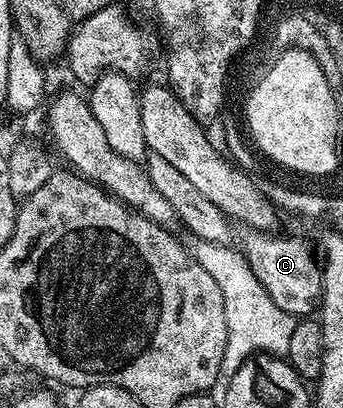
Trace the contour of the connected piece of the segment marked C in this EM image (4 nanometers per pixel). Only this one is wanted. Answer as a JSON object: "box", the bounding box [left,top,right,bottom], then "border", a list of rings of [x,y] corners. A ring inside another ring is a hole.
{"box":[242,231,324,318],"border":[[[255,231],[245,234],[242,252],[254,275],[258,275],[258,283],[266,287],[266,293],[274,299],[274,303],[278,303],[278,307],[291,317],[311,318],[324,300],[324,274],[317,254],[315,257],[311,247],[300,237],[280,237]]]}

